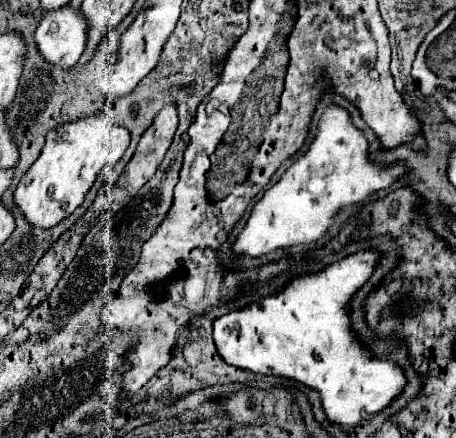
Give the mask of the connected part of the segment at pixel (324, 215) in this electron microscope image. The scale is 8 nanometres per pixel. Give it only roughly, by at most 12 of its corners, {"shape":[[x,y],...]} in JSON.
{"shape":[[330,107],[308,153],[256,203],[234,253],[314,243],[342,207],[392,189]]}

